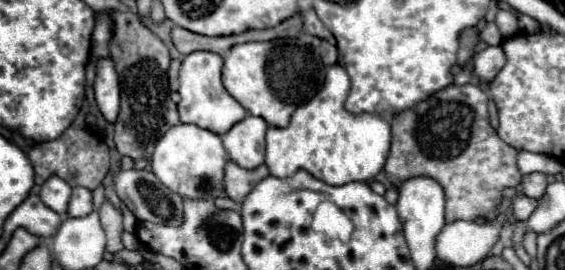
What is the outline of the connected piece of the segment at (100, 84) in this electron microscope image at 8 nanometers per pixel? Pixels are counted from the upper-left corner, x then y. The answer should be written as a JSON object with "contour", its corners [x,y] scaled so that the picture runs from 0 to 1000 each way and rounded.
{"contour":[[[179,219],[172,233],[168,374],[186,448],[204,456],[207,419],[211,419],[211,293],[207,293],[196,219]]]}

